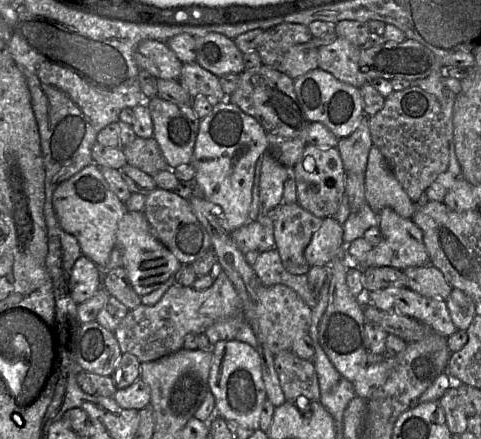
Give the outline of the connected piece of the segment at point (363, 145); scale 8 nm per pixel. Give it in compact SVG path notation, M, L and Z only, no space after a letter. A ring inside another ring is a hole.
M363 114L355 130L348 137L339 139L337 148L347 173L365 175L369 151L373 146L369 118Z

